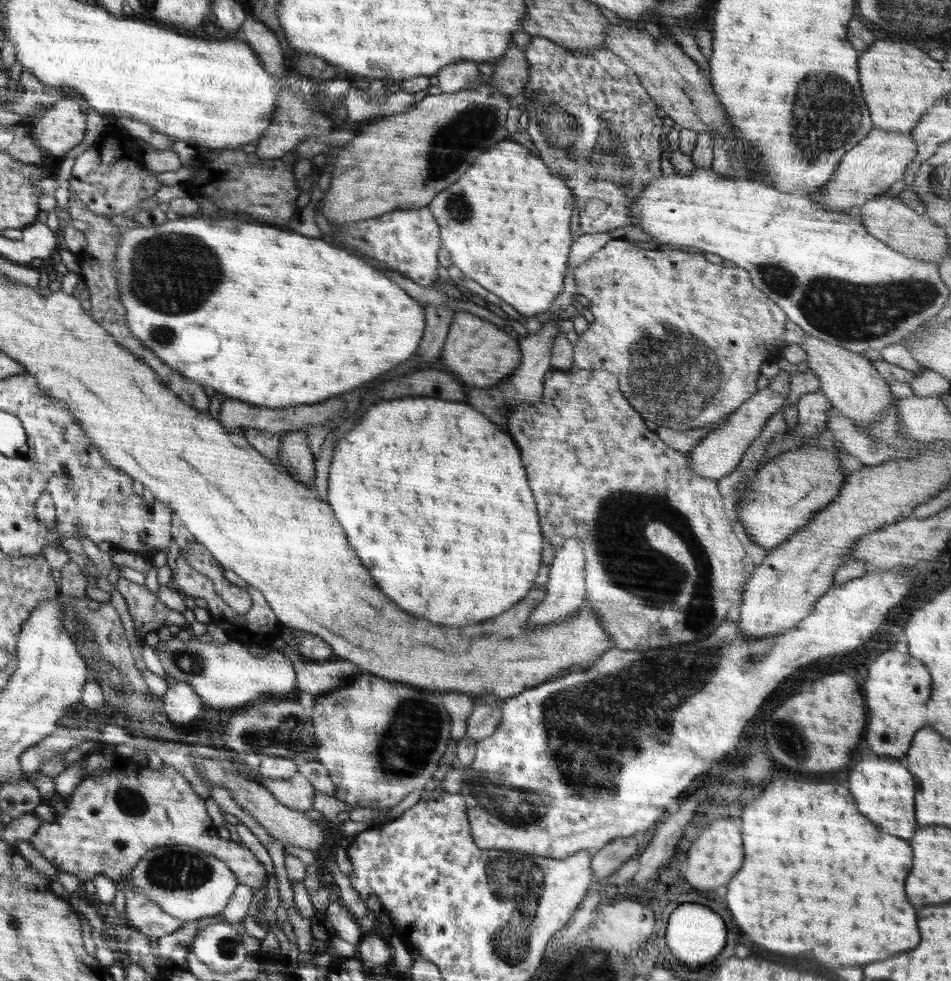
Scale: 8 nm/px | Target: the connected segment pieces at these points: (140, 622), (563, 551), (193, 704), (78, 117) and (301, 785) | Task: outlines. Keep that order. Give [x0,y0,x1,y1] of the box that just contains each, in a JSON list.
[[114,577,186,638],[528,538,585,626],[163,680,205,723],[30,99,86,161],[257,773,315,812]]

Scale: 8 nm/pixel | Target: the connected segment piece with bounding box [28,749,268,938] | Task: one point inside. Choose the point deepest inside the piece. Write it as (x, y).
(111, 821)

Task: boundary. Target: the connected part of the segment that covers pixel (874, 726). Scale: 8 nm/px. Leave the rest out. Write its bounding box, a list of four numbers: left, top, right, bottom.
[866,650,930,756]

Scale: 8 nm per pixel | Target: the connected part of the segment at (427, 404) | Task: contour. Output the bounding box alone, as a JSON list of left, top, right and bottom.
[328,398,544,626]

